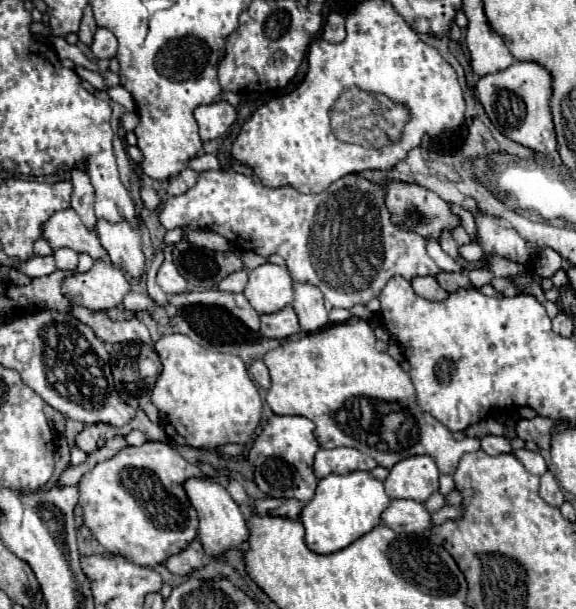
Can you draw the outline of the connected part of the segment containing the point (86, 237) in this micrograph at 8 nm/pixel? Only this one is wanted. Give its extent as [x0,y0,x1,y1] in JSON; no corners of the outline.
[43,209,107,261]

